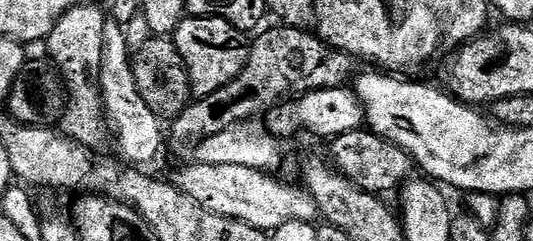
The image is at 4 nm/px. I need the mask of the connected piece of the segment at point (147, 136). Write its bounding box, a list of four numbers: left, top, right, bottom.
[99,17,162,165]

